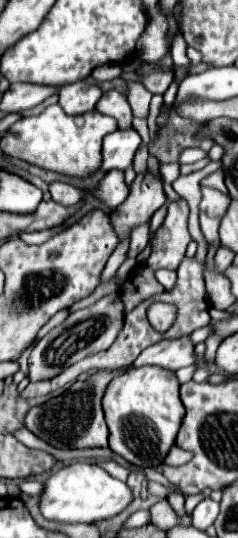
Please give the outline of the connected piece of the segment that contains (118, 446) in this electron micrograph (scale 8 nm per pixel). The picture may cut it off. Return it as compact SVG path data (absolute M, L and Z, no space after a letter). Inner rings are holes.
M131 366L109 382L101 404L109 428L109 448L115 454L141 468L155 468L165 460L185 416L179 398L179 382L171 370L159 366Z

